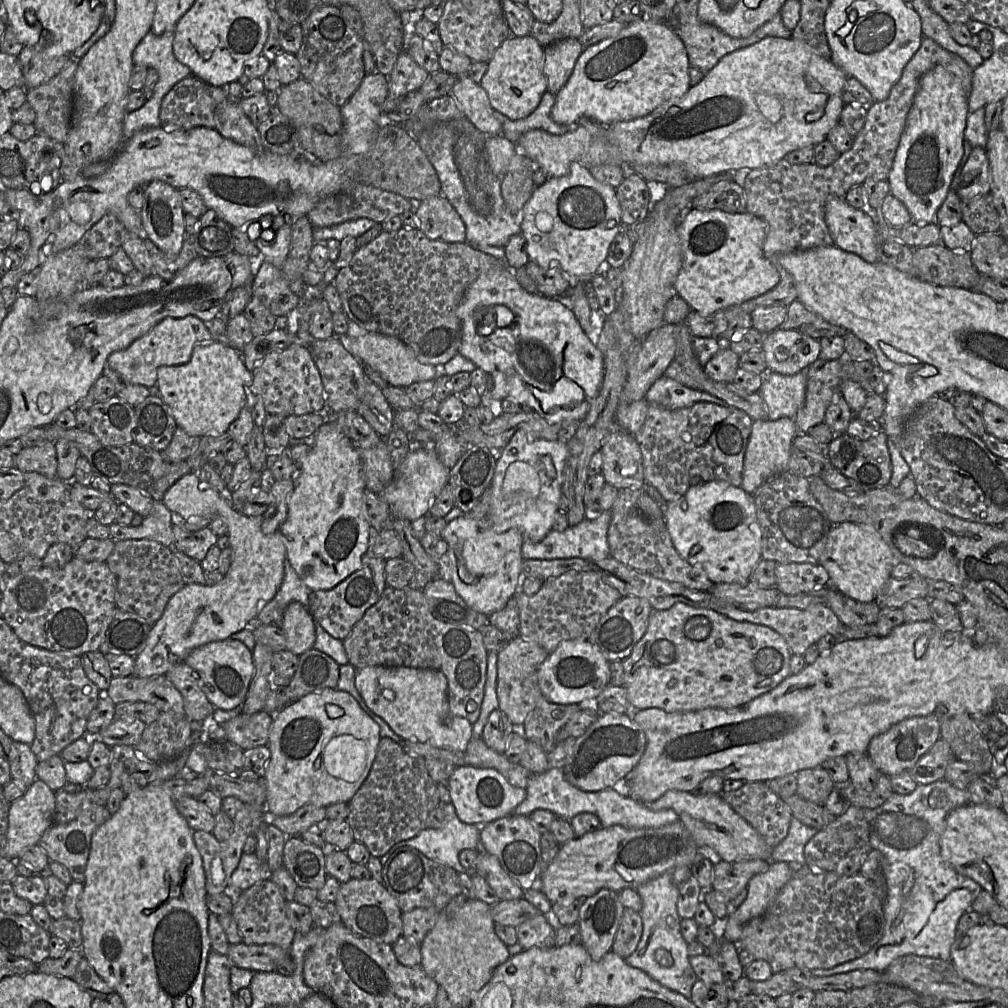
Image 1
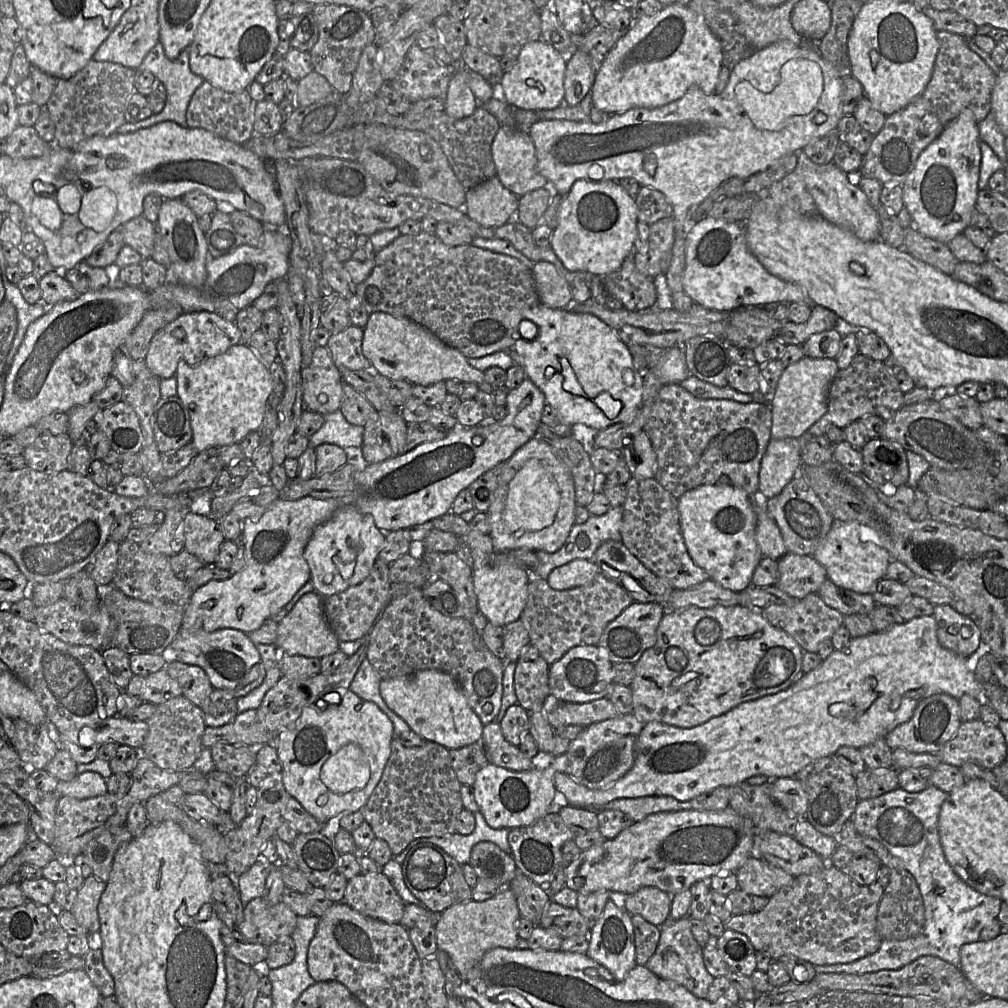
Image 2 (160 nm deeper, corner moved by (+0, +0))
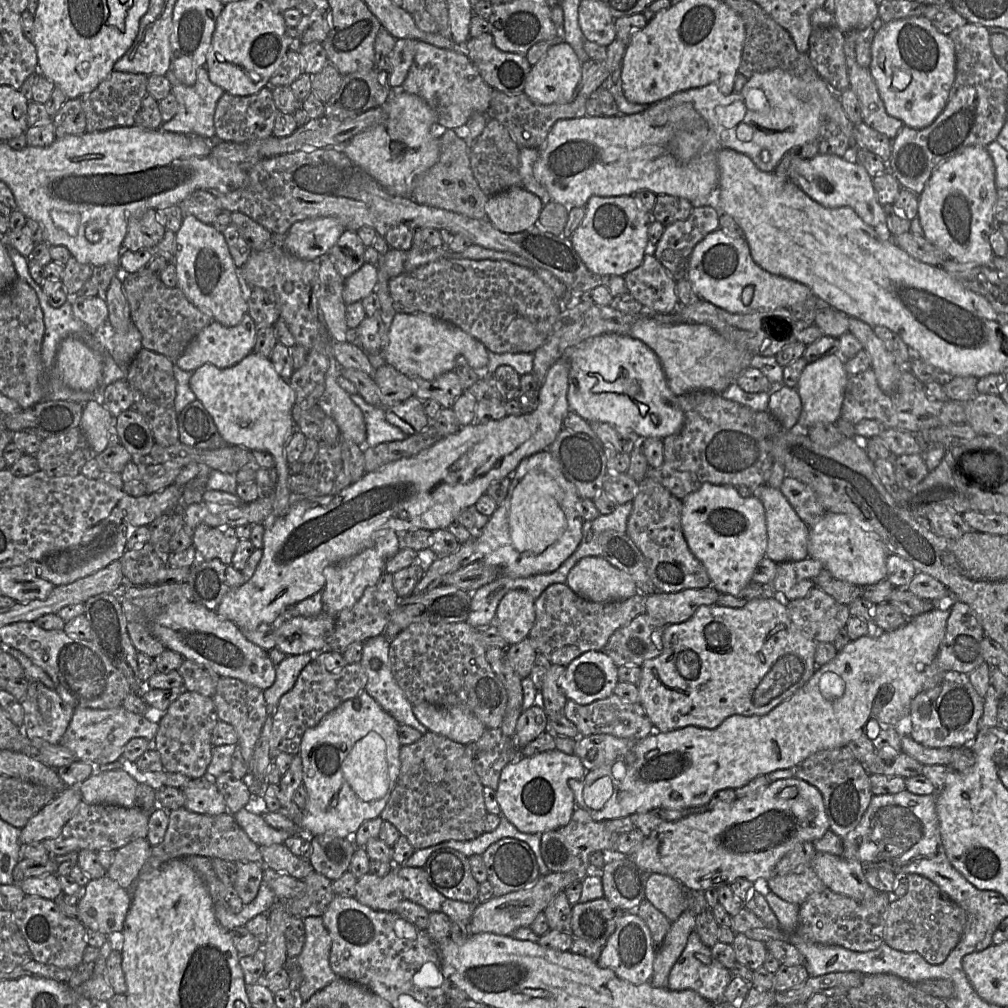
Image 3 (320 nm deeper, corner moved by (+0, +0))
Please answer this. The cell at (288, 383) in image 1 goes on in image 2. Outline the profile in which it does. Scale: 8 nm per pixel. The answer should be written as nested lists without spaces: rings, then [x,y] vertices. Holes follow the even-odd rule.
[[[317,346],[311,363],[302,368],[303,410],[325,416],[340,408],[343,399],[343,377],[325,346]]]

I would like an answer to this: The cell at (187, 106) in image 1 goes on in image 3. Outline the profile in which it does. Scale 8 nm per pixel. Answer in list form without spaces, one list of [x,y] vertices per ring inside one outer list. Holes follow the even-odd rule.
[[[265,87],[251,96],[235,96],[225,92],[218,100],[214,113],[216,139],[225,142],[247,143],[271,136],[275,118],[280,112],[275,106],[272,88]]]

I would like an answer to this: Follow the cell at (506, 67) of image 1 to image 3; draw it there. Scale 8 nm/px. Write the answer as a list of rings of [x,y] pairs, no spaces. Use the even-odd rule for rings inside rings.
[[[565,41],[551,46],[542,58],[532,65],[523,93],[534,103],[542,105],[569,102],[581,80],[582,63],[572,46]]]

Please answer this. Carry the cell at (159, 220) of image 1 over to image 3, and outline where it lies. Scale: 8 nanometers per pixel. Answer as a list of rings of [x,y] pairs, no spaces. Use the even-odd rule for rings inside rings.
[[[185,214],[181,227],[176,232],[176,241],[177,253],[173,263],[177,271],[177,287],[214,321],[229,327],[238,325],[248,312],[248,289],[252,287],[242,281],[223,233],[211,224]]]

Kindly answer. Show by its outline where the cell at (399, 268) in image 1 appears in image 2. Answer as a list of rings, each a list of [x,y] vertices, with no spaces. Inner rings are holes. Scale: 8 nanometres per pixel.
[[[425,231],[416,235],[401,234],[374,253],[374,262],[370,275],[354,285],[354,293],[366,311],[370,315],[385,312],[407,318],[432,332],[446,345],[459,350],[468,359],[507,351],[522,338],[519,328],[524,320],[522,310],[533,308],[541,302],[531,269],[516,258],[471,243],[449,246],[435,234]]]

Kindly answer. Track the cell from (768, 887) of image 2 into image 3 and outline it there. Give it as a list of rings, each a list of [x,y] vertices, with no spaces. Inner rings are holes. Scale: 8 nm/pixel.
[[[812,868],[800,873],[774,874],[766,881],[770,892],[786,902],[801,905],[811,895],[828,889]]]

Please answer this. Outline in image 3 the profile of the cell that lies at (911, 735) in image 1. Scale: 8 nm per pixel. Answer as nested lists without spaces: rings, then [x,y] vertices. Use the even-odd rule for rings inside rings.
[[[948,672],[941,685],[922,691],[911,702],[911,738],[929,748],[960,748],[974,741],[980,729],[984,698],[978,695],[968,674]]]

